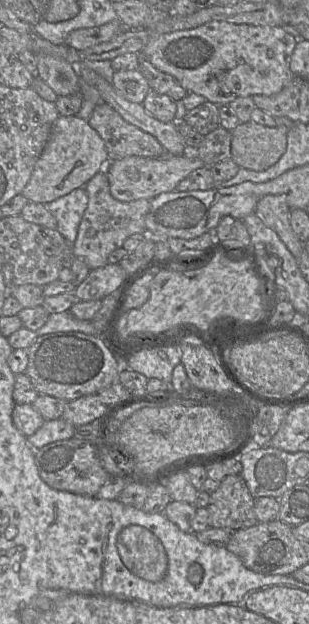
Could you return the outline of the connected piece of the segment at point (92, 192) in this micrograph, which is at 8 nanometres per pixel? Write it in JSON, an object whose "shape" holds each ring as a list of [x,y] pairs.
{"shape":[[[105,167],[85,184],[84,189],[88,203],[78,227],[76,240],[72,244],[72,253],[82,258],[90,270],[93,270],[105,266],[109,254],[121,248],[129,236],[145,232],[145,217],[149,212],[151,200],[139,199],[131,202],[116,200],[110,193]]]}

